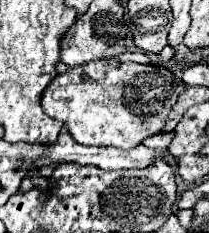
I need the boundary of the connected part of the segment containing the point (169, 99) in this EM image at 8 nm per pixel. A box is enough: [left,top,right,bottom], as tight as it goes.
[41,59,187,149]

